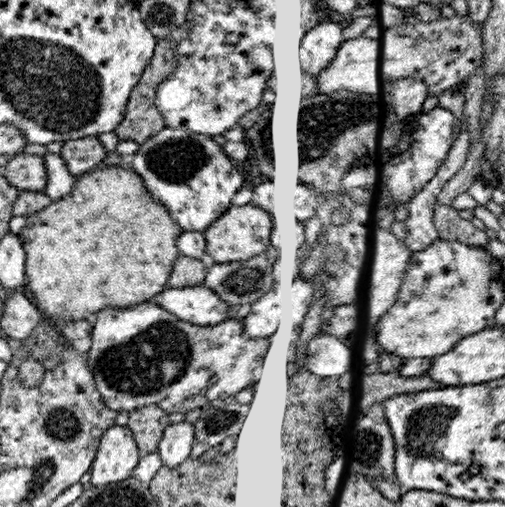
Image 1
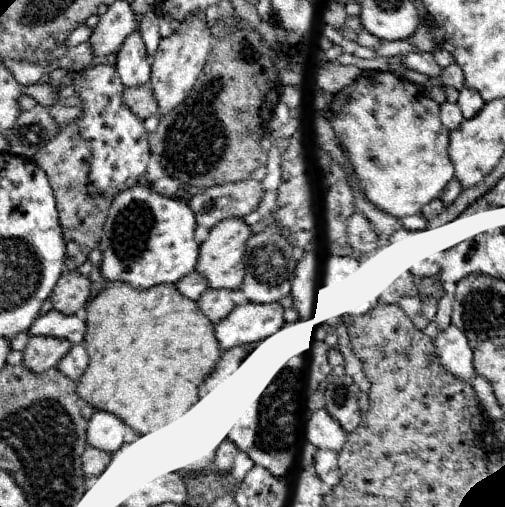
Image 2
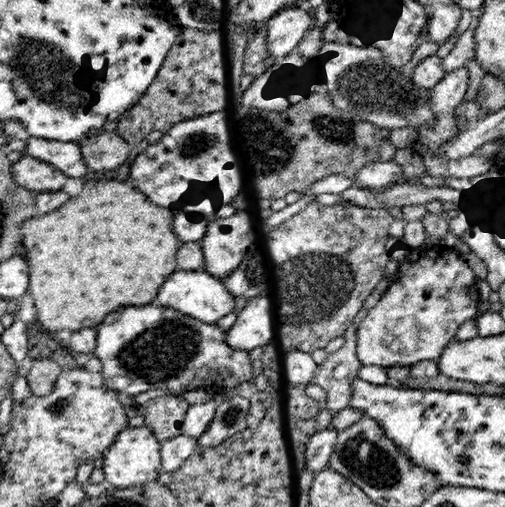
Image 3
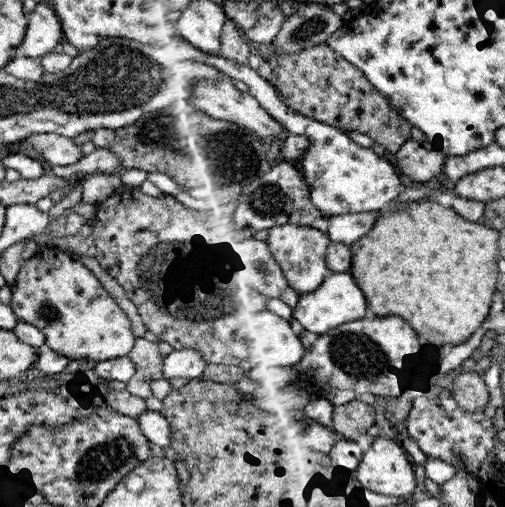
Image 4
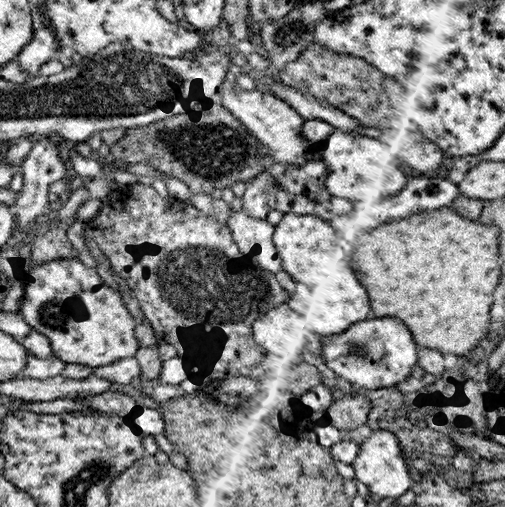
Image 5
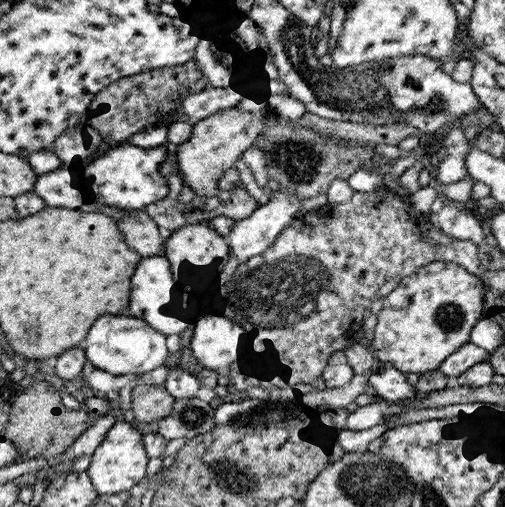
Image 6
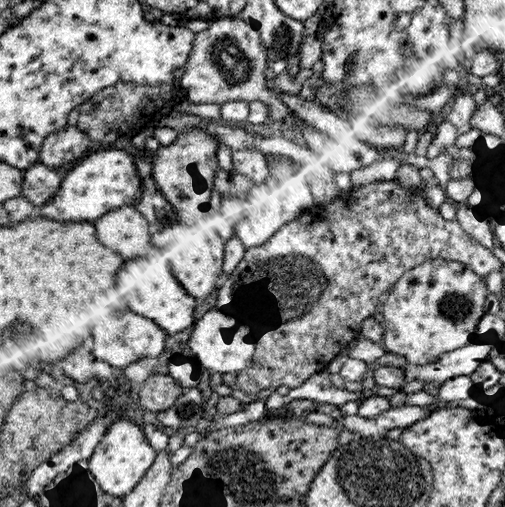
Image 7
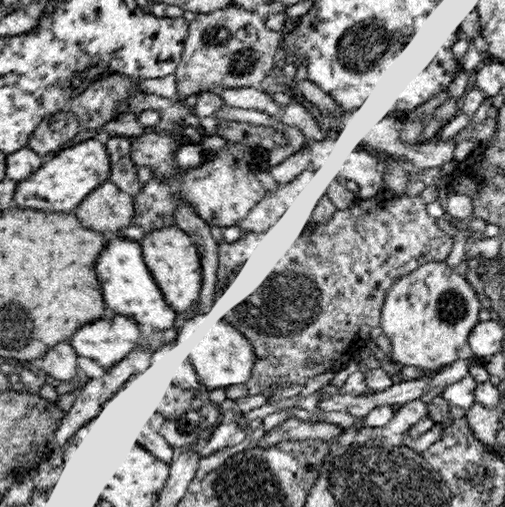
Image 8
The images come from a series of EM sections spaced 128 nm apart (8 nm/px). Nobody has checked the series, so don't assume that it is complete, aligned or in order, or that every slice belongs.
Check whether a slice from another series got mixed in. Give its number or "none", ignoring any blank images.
none

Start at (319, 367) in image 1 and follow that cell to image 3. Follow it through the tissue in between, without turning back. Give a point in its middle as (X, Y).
(298, 367)

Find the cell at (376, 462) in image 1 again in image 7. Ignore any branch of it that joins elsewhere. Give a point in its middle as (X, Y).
(469, 454)

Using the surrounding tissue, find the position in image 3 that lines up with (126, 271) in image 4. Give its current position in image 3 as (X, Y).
(358, 279)

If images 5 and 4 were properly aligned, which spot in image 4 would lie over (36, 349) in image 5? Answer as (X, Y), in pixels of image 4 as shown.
(32, 347)

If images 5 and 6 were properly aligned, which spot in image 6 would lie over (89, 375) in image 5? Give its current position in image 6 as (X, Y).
(417, 380)

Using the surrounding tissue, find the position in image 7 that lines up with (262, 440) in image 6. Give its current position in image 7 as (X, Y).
(269, 435)

